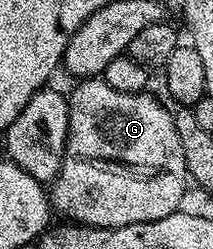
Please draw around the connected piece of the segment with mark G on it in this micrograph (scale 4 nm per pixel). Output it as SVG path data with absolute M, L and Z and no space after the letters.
M82 79L77 82L74 94L69 94L70 114L68 115L68 139L66 140L66 154L62 157L62 166L58 177L49 186L48 196L53 212L63 213L65 220L79 225L91 225L93 229L119 229L125 225L135 225L145 221L159 221L172 215L179 208L182 196L186 193L188 174L184 163L184 147L180 143L180 135L176 135L174 113L166 110L154 97L149 97L149 92L129 93L116 91L116 87L108 87L108 83L101 79Z

